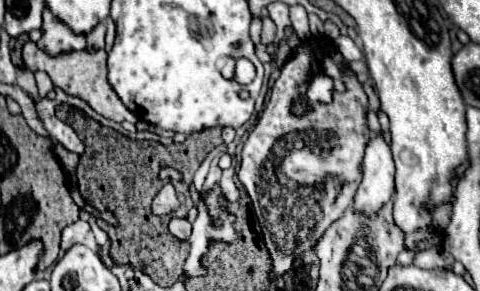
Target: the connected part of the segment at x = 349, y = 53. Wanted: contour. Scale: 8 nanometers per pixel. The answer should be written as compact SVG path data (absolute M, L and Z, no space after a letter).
M346 35L346 37L338 37L334 41L336 45L336 51L340 51L340 55L346 59L346 61L354 61L354 59L360 59L362 57L362 51L354 45L354 41Z

